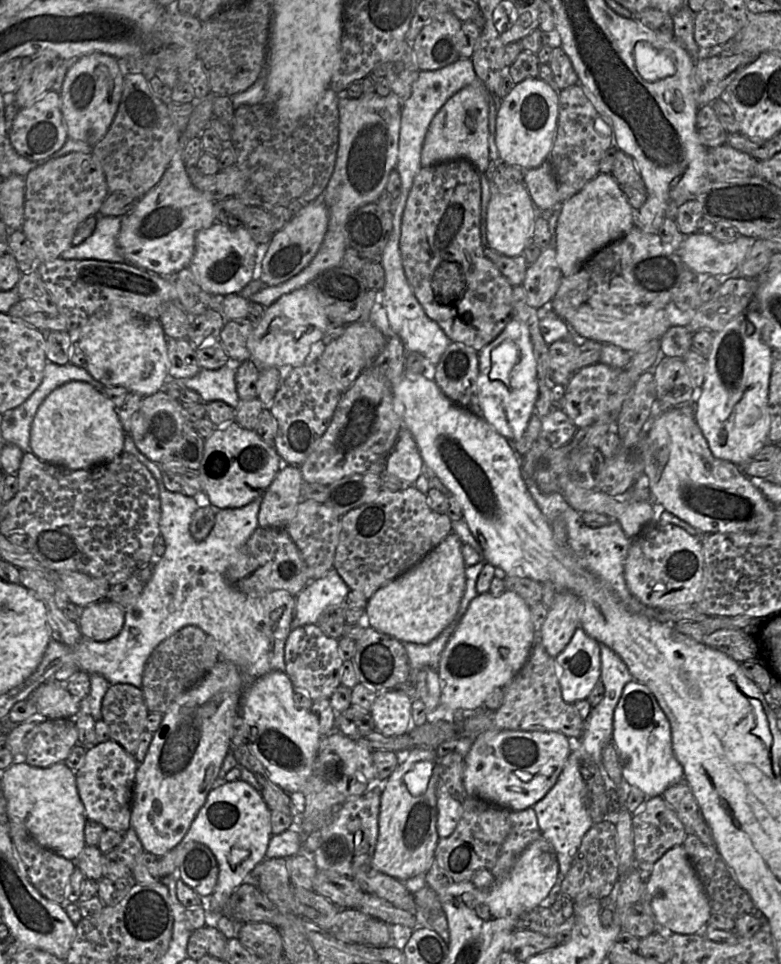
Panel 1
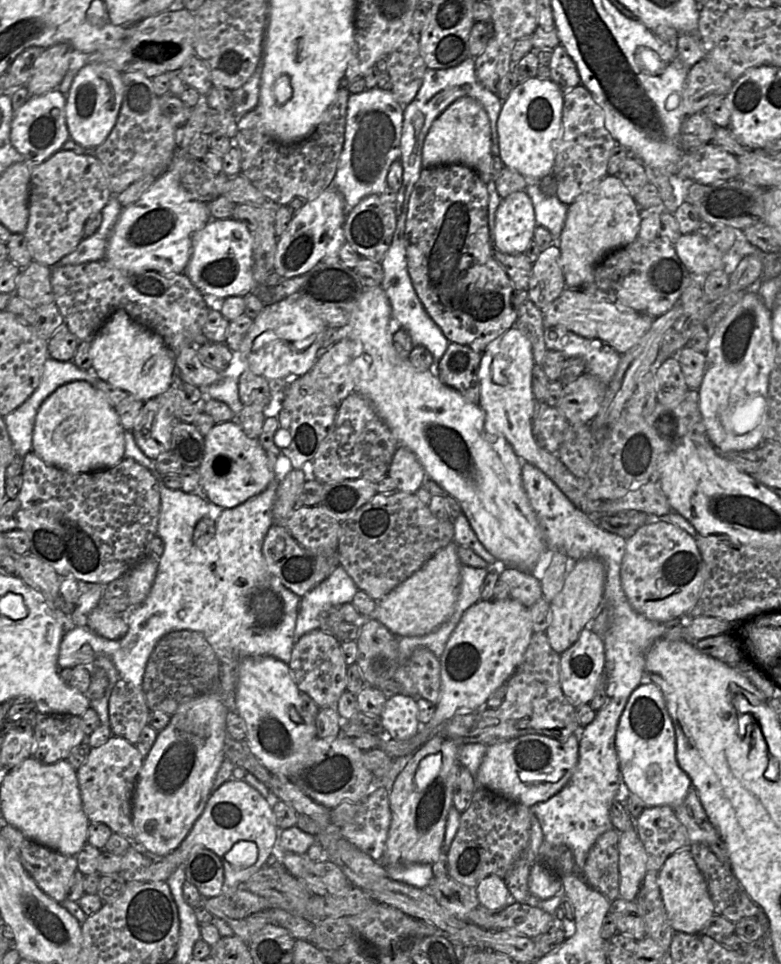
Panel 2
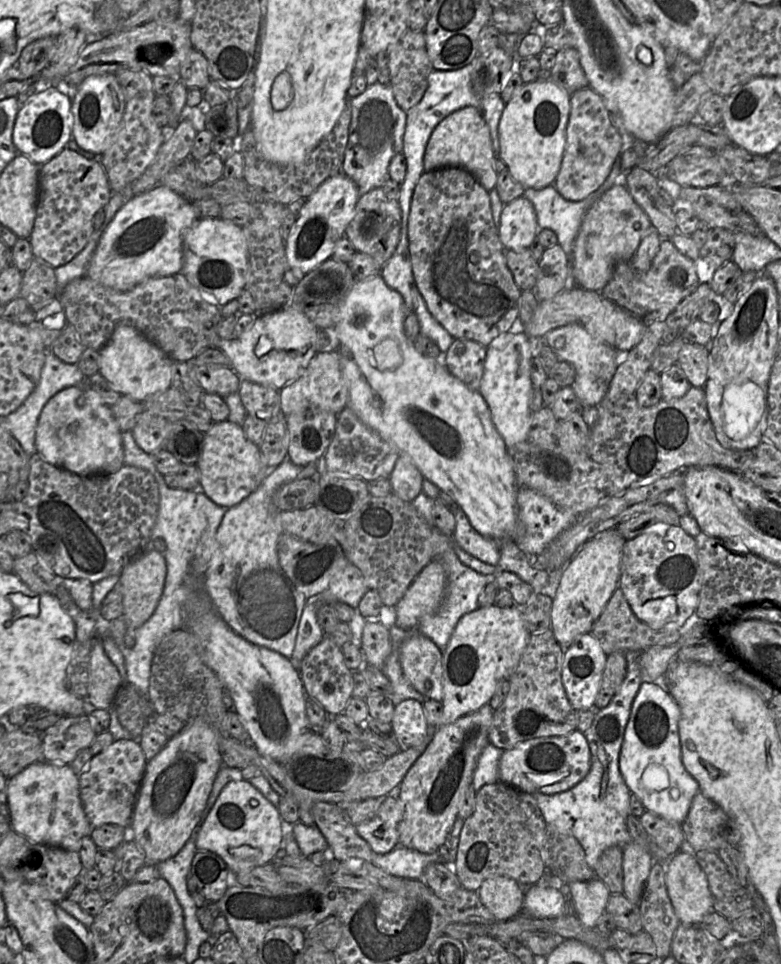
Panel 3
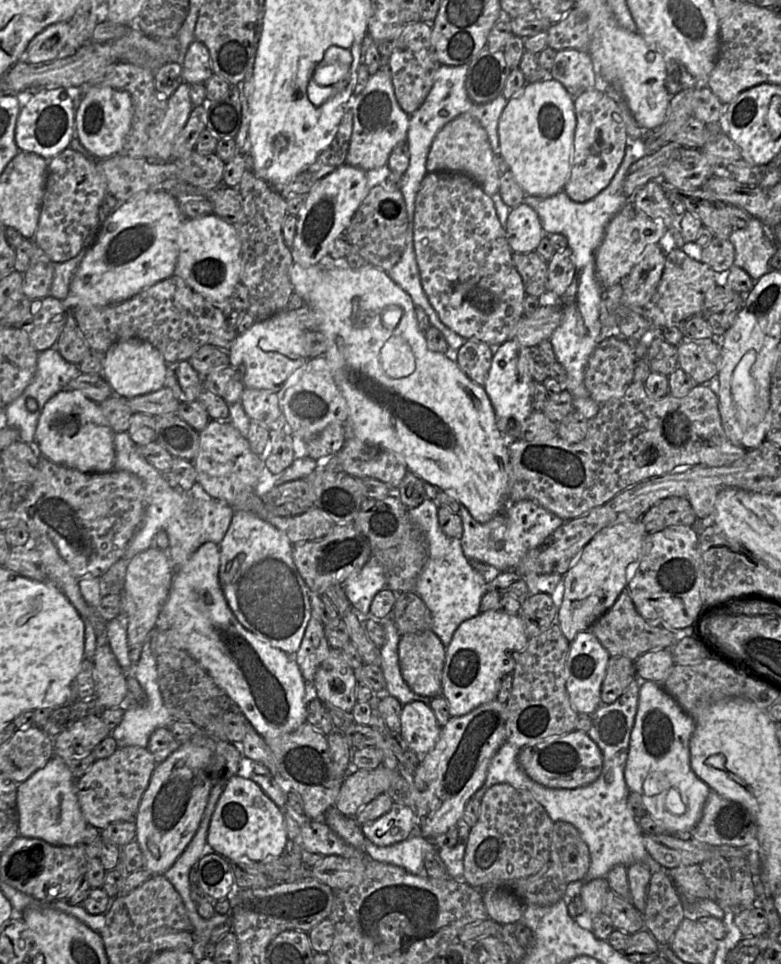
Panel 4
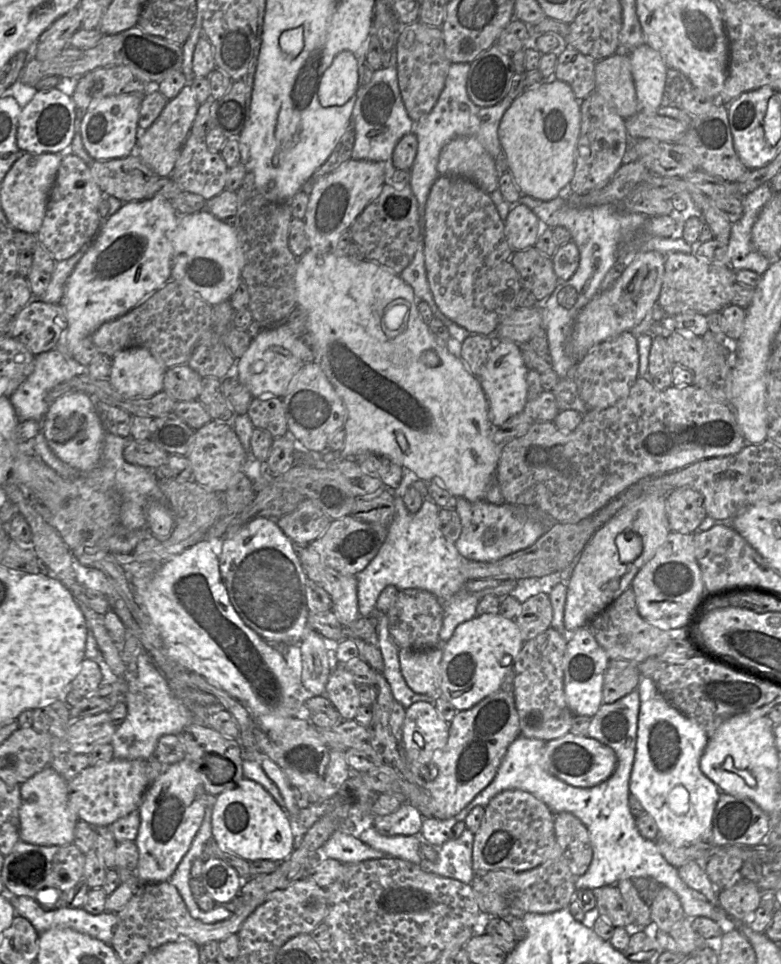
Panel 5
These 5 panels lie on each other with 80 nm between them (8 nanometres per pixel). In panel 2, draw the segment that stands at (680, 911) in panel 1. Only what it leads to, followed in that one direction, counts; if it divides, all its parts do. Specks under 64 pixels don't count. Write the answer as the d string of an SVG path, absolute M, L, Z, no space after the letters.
M683 848L666 859L658 871L658 885L674 933L695 934L703 932L714 915L713 902L709 896L706 881L698 869L689 848Z

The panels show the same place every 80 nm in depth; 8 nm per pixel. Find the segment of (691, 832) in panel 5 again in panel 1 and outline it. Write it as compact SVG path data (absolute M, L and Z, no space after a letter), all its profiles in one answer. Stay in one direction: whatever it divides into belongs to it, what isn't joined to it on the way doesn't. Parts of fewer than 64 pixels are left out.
M635 679L625 685L615 709L612 742L622 761L626 781L631 786L640 788L648 798L662 796L669 786L684 778L683 767L673 752L670 722L651 690Z

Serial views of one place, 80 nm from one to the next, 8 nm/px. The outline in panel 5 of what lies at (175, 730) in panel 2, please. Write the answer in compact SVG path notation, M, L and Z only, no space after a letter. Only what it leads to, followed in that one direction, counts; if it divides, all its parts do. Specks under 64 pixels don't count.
M186 759L170 765L151 783L139 807L141 821L135 840L139 850L136 875L142 883L169 881L190 849L207 806L208 793L204 782Z

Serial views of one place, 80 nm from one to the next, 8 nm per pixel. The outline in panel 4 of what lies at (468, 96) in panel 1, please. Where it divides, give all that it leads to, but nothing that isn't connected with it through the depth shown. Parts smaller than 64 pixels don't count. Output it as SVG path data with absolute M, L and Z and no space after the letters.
M461 114L447 123L435 136L428 157L428 172L456 172L471 177L491 197L499 191L500 173L488 136L481 124L469 114Z

